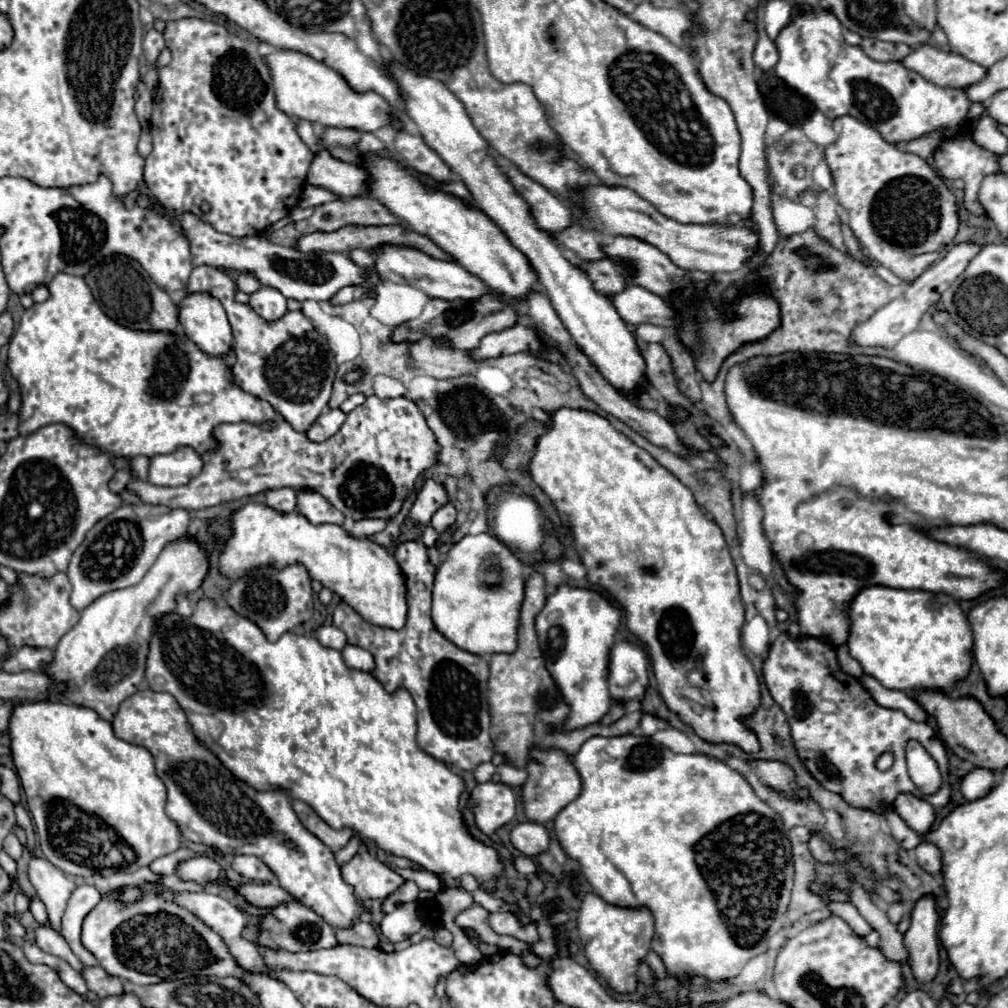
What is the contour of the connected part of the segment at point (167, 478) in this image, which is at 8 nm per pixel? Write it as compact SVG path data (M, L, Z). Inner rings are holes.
M183 446L151 460L149 482L155 486L183 486L201 472L201 466L201 456L193 448Z

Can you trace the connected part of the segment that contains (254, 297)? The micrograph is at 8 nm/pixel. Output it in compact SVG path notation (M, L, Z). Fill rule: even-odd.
M259 288L249 296L249 306L265 320L279 320L287 312L287 298L273 288Z

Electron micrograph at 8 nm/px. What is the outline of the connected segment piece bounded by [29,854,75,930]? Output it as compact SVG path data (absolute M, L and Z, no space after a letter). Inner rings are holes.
M35 854L29 860L29 880L35 886L39 900L47 906L51 926L59 930L65 902L71 890L75 888L75 880L65 872L61 872L59 868L53 868L49 860L39 858Z

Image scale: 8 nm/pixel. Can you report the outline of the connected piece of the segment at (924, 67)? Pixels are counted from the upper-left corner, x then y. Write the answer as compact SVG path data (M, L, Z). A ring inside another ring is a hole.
M931 44L915 46L903 64L905 68L921 74L925 80L949 88L967 88L987 76L985 66Z

